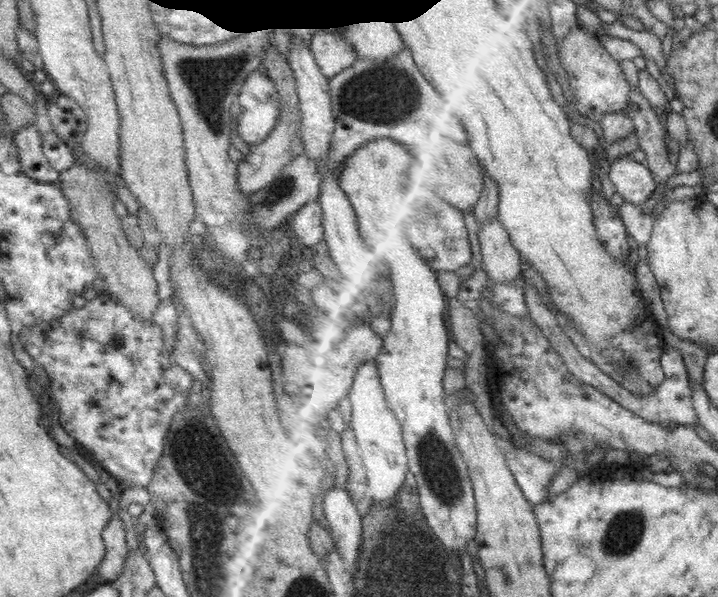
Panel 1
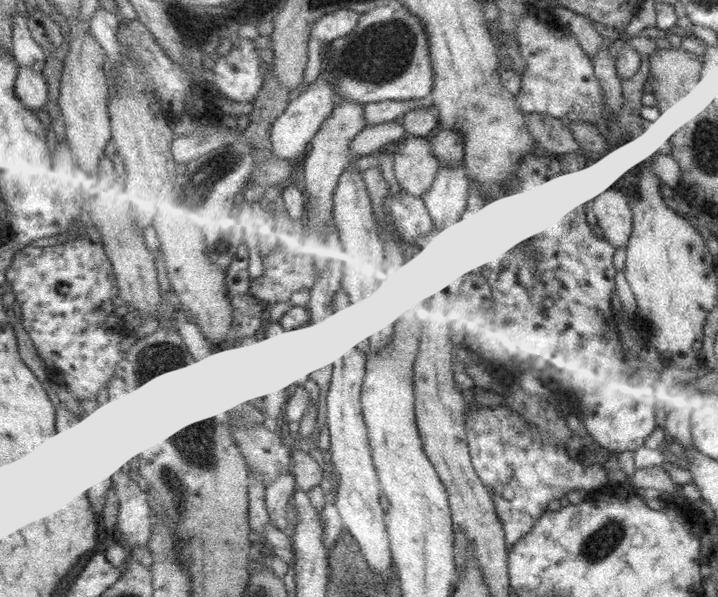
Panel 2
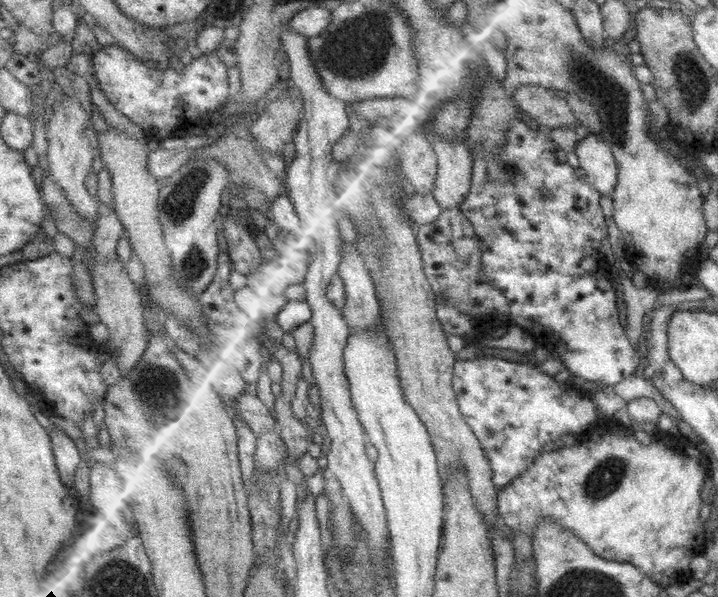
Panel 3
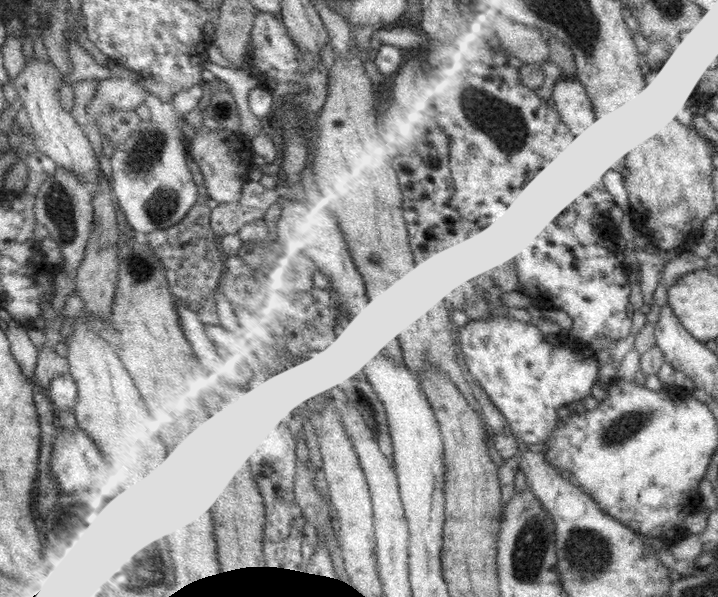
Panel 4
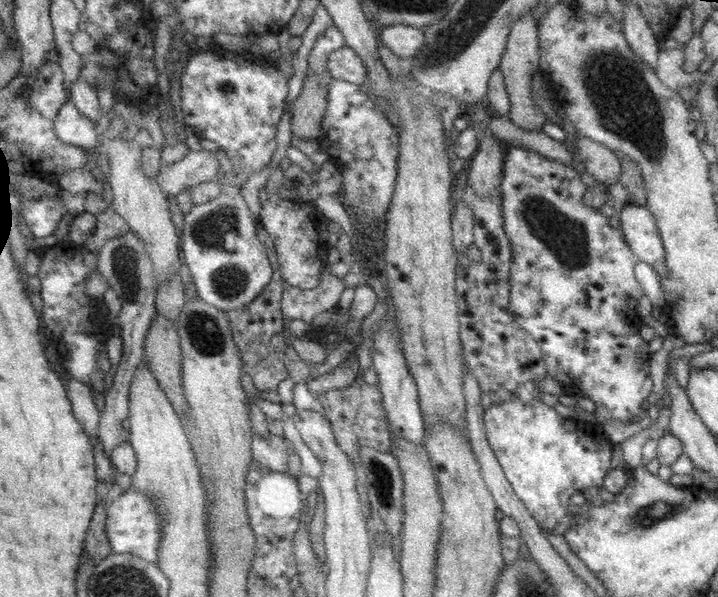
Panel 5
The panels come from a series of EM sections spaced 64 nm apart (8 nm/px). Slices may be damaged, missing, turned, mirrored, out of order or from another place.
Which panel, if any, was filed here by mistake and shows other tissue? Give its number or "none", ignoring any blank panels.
none

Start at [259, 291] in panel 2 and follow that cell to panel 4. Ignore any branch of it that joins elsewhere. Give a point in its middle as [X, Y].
[229, 218]

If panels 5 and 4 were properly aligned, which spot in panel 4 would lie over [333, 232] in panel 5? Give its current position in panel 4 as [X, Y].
[259, 151]

